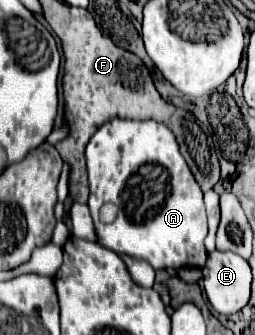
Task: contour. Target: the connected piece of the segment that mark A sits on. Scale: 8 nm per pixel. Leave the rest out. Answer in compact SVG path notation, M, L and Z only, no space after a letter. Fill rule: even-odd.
M114 118L114 120L108 120L104 126L100 126L96 130L96 134L90 138L88 146L86 146L86 164L88 164L88 182L90 182L90 198L88 198L88 206L90 206L90 214L92 214L92 220L94 220L94 226L96 226L96 242L120 256L130 256L130 258L136 258L136 260L146 260L154 270L178 270L182 266L186 268L202 268L204 262L206 262L206 248L204 248L204 238L206 238L206 232L208 232L208 226L206 226L206 212L204 212L204 202L202 202L202 190L198 186L198 182L194 180L186 160L182 158L180 150L178 150L178 142L174 138L174 134L168 130L168 126L160 124L160 122L154 122L154 120L144 120L144 122L136 122L136 120L120 120L120 118ZM104 204L116 204L118 206L118 216L114 222L110 224L102 224L100 222L100 208Z

